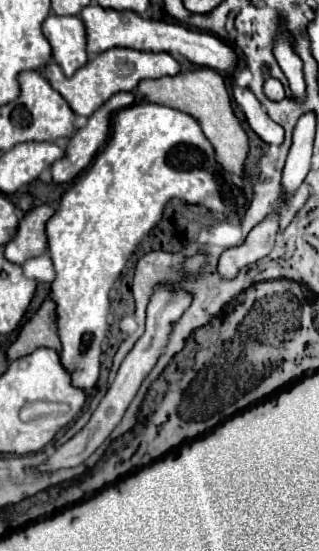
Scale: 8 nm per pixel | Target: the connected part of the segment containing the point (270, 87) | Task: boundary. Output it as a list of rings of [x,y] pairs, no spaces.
[[[268,77],[268,79],[264,81],[264,93],[266,93],[268,99],[272,99],[272,101],[280,101],[280,99],[284,97],[284,87],[282,87],[282,83],[280,83],[278,79]]]

